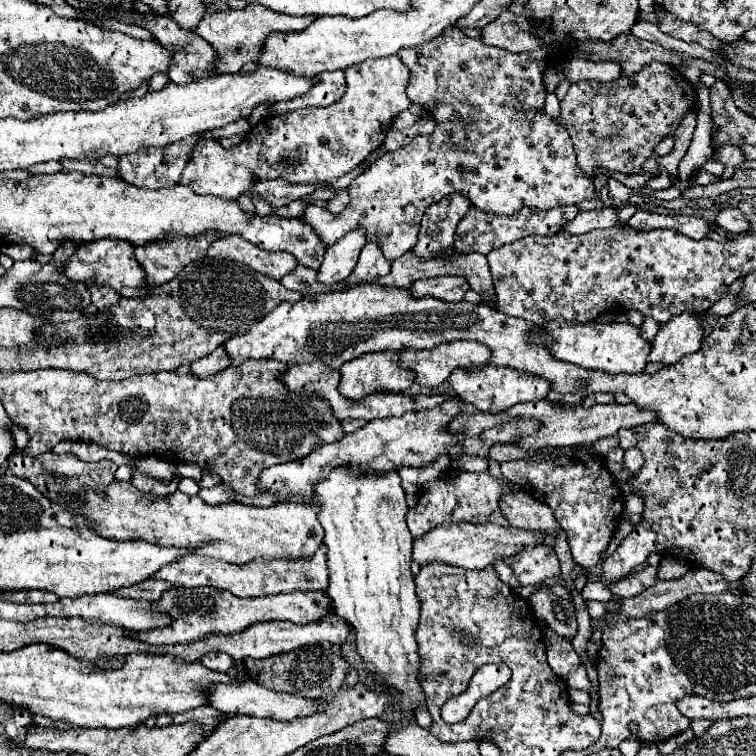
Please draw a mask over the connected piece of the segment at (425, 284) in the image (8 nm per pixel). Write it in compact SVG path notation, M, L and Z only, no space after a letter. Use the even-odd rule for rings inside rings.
M439 276L429 280L415 280L409 288L413 298L439 298L443 302L459 302L469 290L469 284L463 276Z

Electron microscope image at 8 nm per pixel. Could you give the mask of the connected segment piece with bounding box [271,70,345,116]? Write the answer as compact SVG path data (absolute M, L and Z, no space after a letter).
M343 70L321 72L319 78L321 78L321 82L317 86L313 86L313 90L309 90L309 94L303 94L301 98L295 98L293 102L285 102L285 104L279 102L277 106L271 106L271 110L275 112L271 116L293 112L293 110L305 108L305 106L329 106L345 94L345 74L343 74Z

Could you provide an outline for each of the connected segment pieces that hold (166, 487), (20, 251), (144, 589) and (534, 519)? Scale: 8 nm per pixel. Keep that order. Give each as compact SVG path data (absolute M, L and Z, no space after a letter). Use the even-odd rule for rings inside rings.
M179 472L173 476L173 480L169 480L169 482L163 482L163 480L157 480L157 478L153 478L153 492L155 494L171 494L173 490L177 490L177 482L179 482Z
M11 244L3 252L9 254L13 260L29 260L31 252L35 252L35 250L31 246L25 246L25 244Z
M151 578L149 582L141 582L137 586L131 586L129 590L117 590L117 594L125 594L125 598L145 598L145 600L159 600L163 592L177 588L177 584Z
M503 494L499 500L501 514L507 518L507 522L515 528L533 528L533 530L545 530L549 534L549 548L555 542L555 532L559 524L555 522L553 510L533 498L531 494Z

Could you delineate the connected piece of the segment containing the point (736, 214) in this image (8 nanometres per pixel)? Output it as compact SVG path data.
M725 208L717 216L717 224L731 234L743 234L749 230L749 220L743 216L743 212L739 208Z

